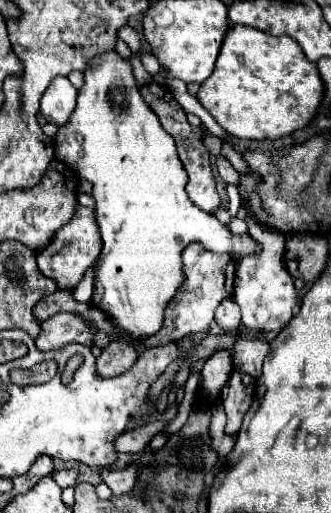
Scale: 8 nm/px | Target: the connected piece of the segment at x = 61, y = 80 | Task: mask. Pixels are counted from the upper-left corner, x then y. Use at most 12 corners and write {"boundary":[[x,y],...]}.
{"boundary":[[55,77],[41,97],[47,121],[63,125],[75,109],[77,89]]}

